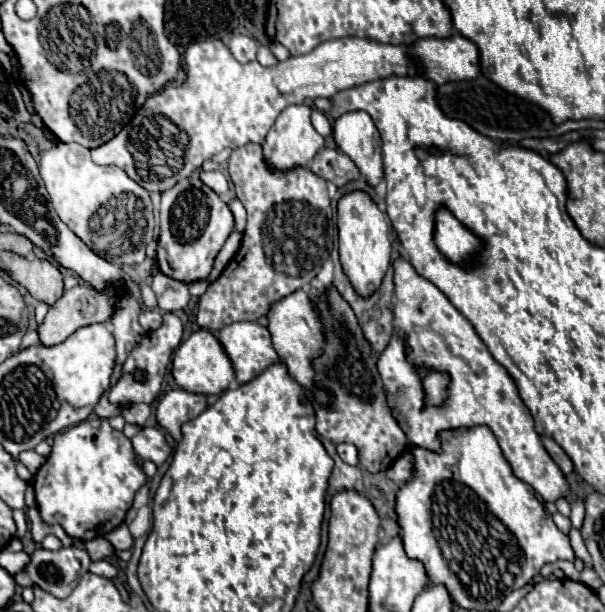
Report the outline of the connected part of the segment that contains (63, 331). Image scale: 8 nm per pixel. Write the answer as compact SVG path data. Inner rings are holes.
M79 284L71 290L67 290L47 312L43 324L39 324L37 334L39 334L39 342L43 346L55 346L61 344L65 338L69 338L75 330L79 330L81 326L89 326L95 322L107 322L111 318L111 314L115 312L115 290L103 290L97 292L87 284Z

